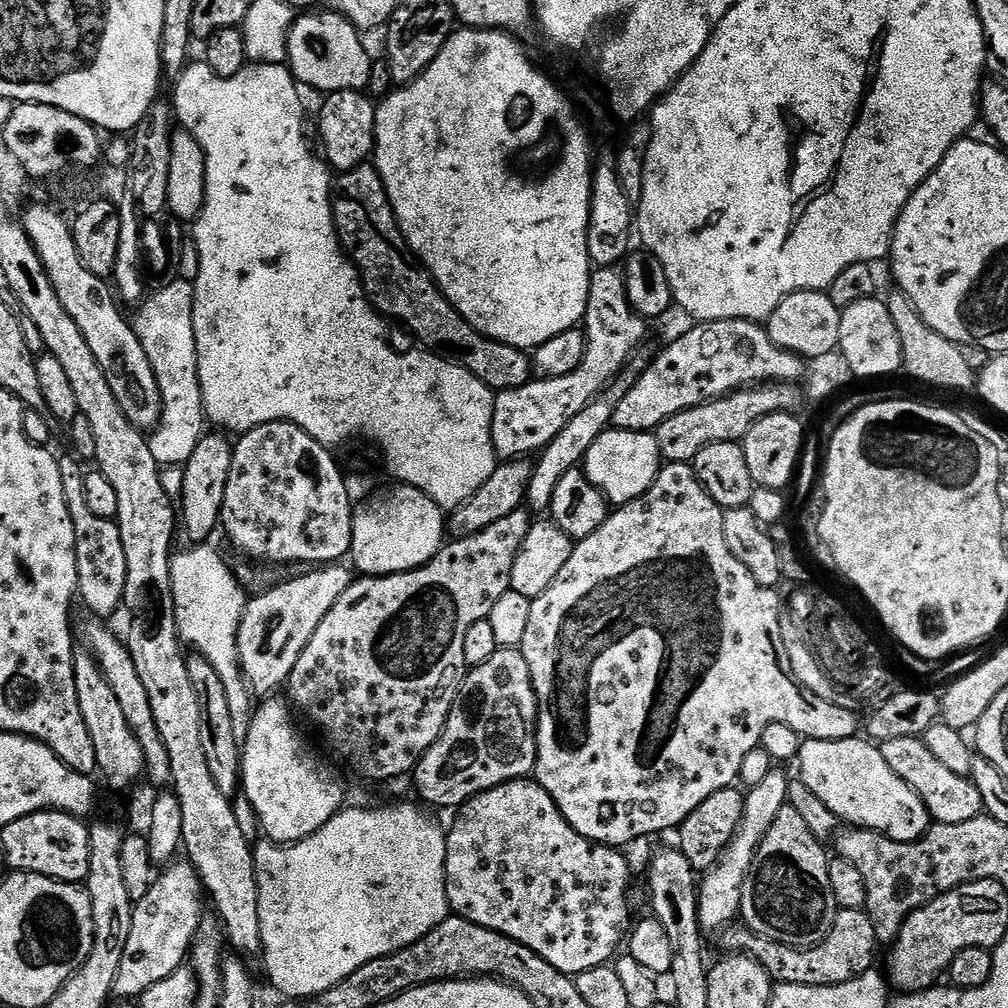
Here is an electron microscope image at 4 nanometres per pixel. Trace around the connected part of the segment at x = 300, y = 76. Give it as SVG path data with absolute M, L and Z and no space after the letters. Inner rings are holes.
M334 10L318 13L299 15L288 33L286 62L297 83L320 90L322 94L367 89L374 60L366 52L359 29Z

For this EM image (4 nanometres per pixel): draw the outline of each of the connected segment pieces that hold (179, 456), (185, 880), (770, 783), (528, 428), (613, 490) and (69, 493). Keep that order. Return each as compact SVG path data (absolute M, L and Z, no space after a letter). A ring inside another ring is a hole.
M173 280L173 284L158 289L153 296L151 293L135 309L134 319L136 337L142 342L142 350L146 350L146 358L150 358L161 394L160 423L148 441L150 454L154 454L157 464L161 466L183 466L190 454L194 454L194 446L198 446L200 439L206 435L192 317L196 290L191 280Z
M180 858L169 863L157 875L156 881L150 886L146 898L135 901L132 910L132 925L130 926L130 938L126 941L126 950L122 954L122 962L118 965L118 978L114 978L113 993L122 999L139 998L143 992L150 990L154 982L162 982L162 978L170 978L174 970L185 967L190 956L190 949L201 931L200 919L204 916L204 904L206 908L206 893L204 885L200 882L200 876L196 873L196 867L188 863L187 859Z
M774 770L758 782L758 786L747 789L742 810L742 822L734 834L734 838L724 848L719 860L713 868L703 873L698 884L698 918L701 929L705 933L727 929L733 923L732 919L740 916L740 899L744 888L744 880L748 877L750 866L756 857L758 846L762 838L766 838L766 830L778 818L778 810L782 810L788 803L789 773Z
M597 267L593 271L582 324L588 345L578 370L562 378L536 378L521 388L495 393L492 402L492 445L501 461L528 458L539 453L566 426L566 422L570 422L578 410L597 399L628 361L637 355L636 347L643 342L649 325L630 306L626 298L624 274L619 267Z
M621 428L605 430L590 446L582 465L586 478L599 490L609 505L619 506L645 496L662 467L660 447L651 432L627 432Z
M75 455L59 457L62 470L62 486L66 490L66 502L74 522L76 535L76 557L78 558L79 599L96 618L109 618L124 603L126 590L126 550L122 546L122 534L115 520L98 518L86 506L86 494L82 494L85 469ZM81 467L81 468L80 468Z

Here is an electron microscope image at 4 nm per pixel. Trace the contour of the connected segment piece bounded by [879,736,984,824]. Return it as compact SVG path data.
M907 736L906 738L890 738L879 745L882 758L886 758L886 766L922 798L929 817L937 824L957 824L958 822L970 822L970 818L981 815L984 812L982 794L978 794L978 786L974 786L971 778L962 774L954 774L954 770L948 769L930 750L926 750L923 739L919 736Z

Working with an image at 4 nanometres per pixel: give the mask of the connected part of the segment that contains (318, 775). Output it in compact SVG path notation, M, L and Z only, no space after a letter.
M268 698L264 704L252 713L250 730L243 747L246 751L242 756L242 796L248 799L250 807L256 811L260 819L260 828L265 832L267 839L273 844L297 844L302 838L322 830L330 818L334 818L345 807L344 788L340 785L338 777L332 773L328 764L323 764L316 757L316 752L304 741L302 733L296 729L292 721L293 709L289 701L276 700L280 698Z

